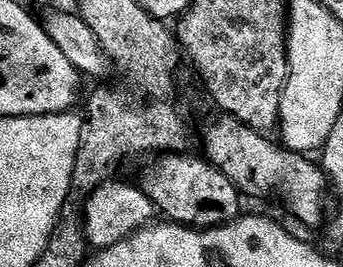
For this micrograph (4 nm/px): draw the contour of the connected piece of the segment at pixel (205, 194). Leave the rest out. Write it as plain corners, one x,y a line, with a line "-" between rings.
172,150
159,154
143,172
141,187
143,192
155,204
160,213
163,212
173,224
184,224
186,228
220,228
238,220
241,215
239,200
241,193
231,180
212,166
211,161
199,156
186,156
183,150

